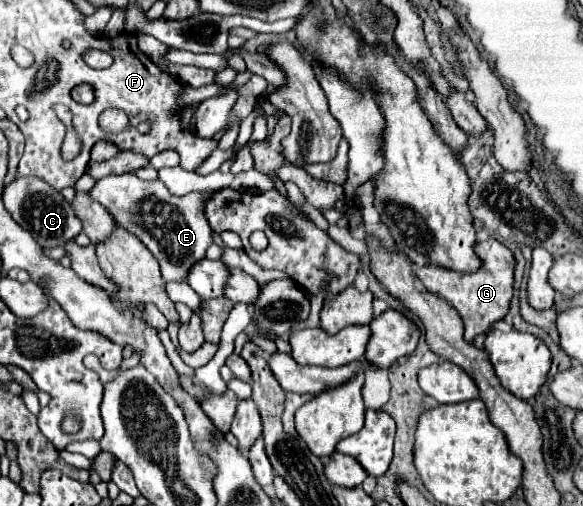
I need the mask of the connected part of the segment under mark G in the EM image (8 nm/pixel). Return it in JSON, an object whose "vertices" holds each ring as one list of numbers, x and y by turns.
{"vertices":[[494,238,488,242,478,242,476,252,486,264,474,274,460,274,452,270,442,270,438,266,424,266,416,270,416,276,428,292,436,294,438,298,444,298,450,306,456,308,464,322,464,338,468,342,474,342,476,336,486,334,494,322,502,320,508,314,510,300,514,296,514,254]]}

